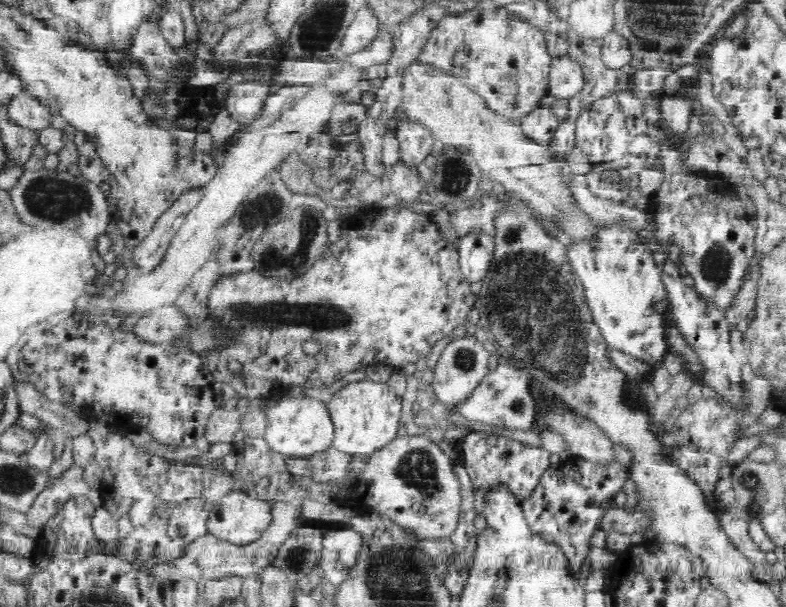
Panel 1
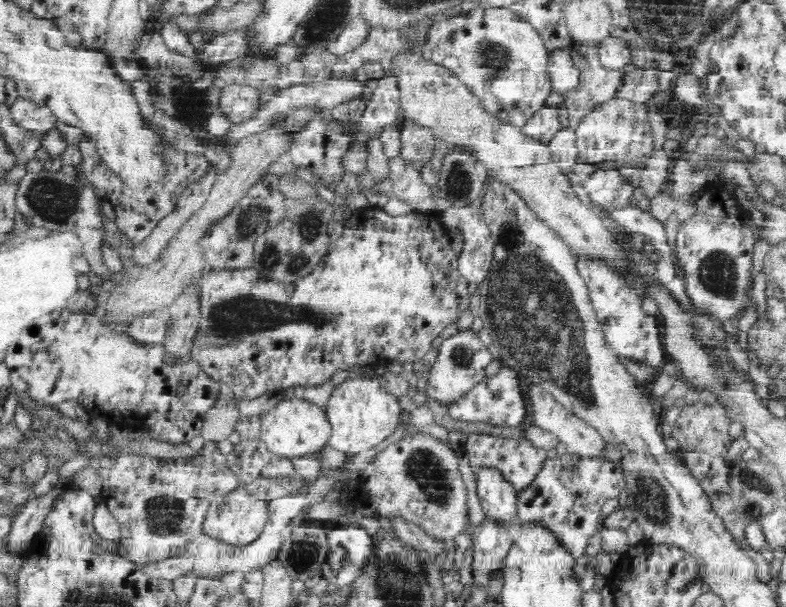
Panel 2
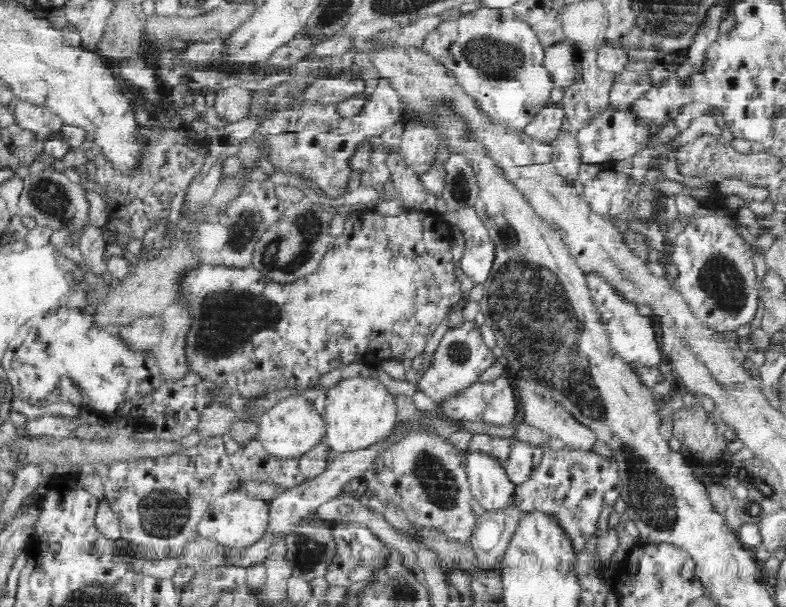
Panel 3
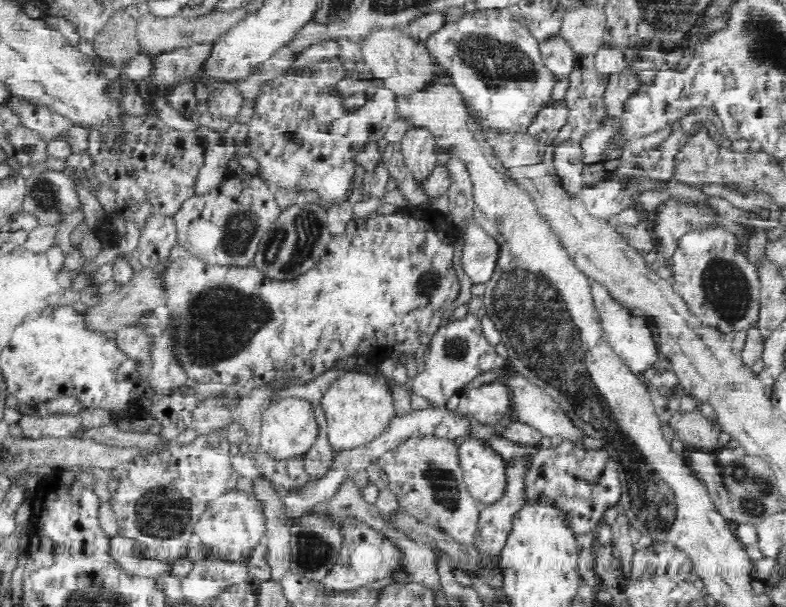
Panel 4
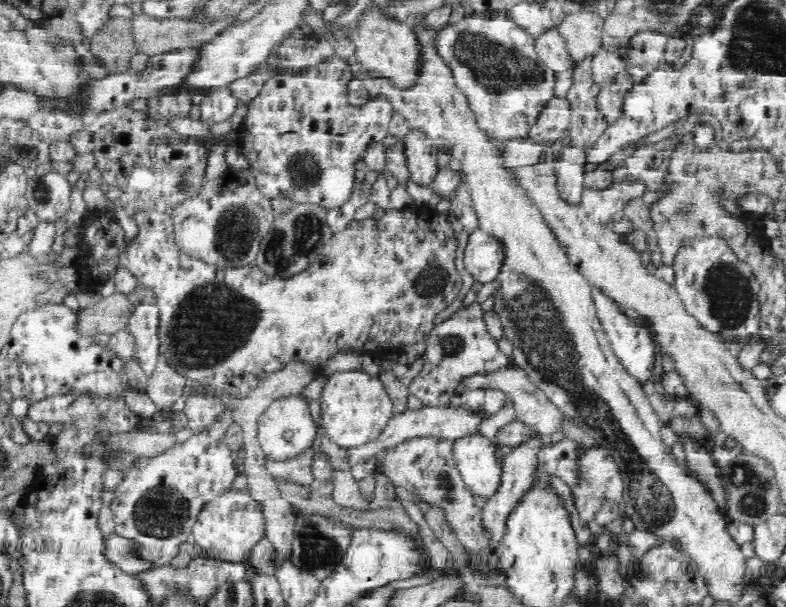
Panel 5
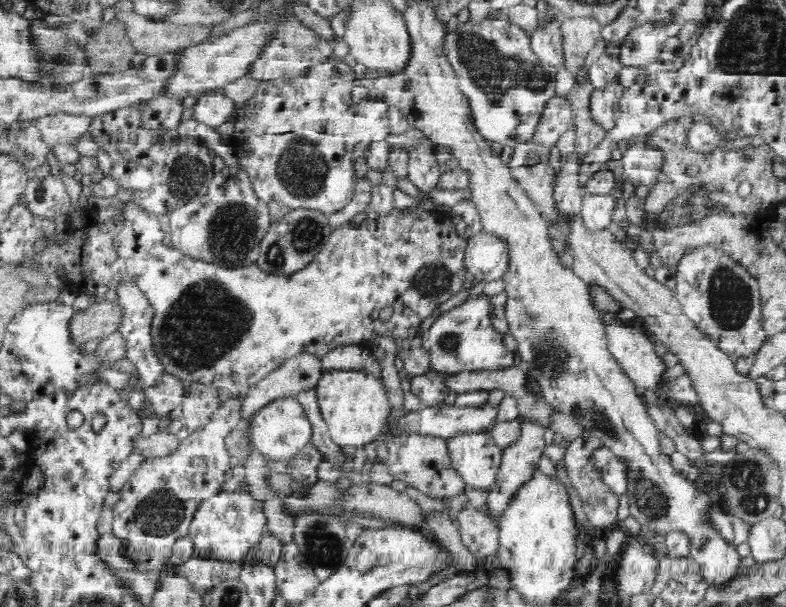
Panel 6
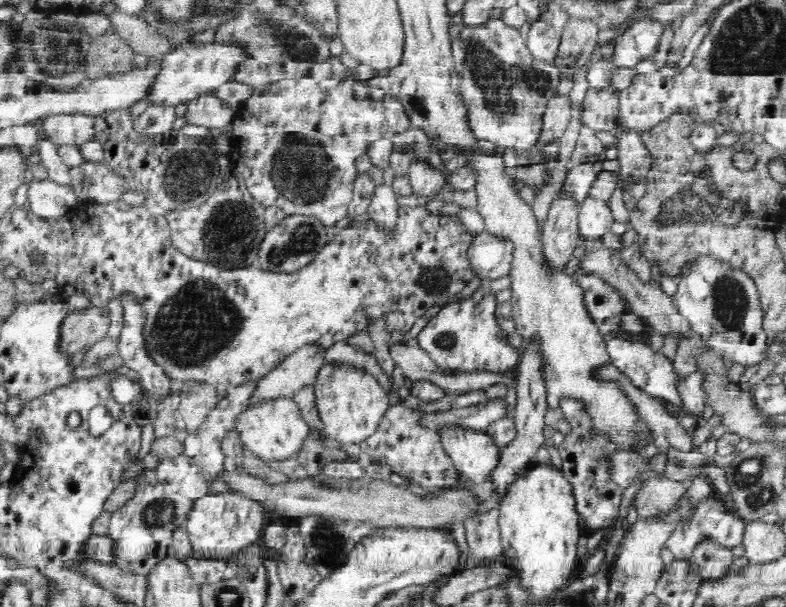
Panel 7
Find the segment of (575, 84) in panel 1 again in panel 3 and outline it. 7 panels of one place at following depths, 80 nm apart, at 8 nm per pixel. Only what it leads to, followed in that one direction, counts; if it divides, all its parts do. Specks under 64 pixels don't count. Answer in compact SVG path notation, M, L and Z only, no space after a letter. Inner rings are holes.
M566 40L544 50L544 64L550 73L554 88L568 88L576 80L574 42Z

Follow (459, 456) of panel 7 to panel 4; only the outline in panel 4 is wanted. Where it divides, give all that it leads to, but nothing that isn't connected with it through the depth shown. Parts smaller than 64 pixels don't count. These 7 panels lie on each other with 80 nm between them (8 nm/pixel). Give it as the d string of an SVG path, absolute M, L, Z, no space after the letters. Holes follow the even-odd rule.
M471 436L458 441L458 445L468 498L485 506L498 503L508 488L506 464L502 457L490 451L484 440Z

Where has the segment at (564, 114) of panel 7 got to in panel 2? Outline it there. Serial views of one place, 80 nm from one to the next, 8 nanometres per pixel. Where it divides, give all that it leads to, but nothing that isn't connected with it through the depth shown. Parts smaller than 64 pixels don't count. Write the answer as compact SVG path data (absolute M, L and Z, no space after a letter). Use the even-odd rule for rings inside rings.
M547 105L532 114L528 122L521 126L526 137L530 136L542 144L548 145L552 137L561 129L562 108L557 105Z

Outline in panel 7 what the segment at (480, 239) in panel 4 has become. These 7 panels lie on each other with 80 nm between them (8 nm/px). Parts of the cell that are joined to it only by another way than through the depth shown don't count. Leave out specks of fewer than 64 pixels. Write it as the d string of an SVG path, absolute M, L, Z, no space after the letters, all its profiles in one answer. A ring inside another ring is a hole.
M486 230L473 235L467 250L469 267L475 276L487 280L498 280L509 274L513 245Z

